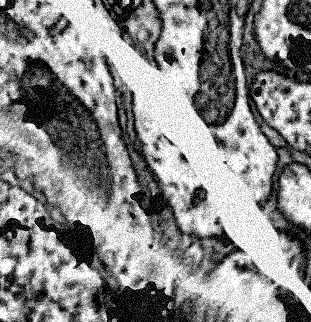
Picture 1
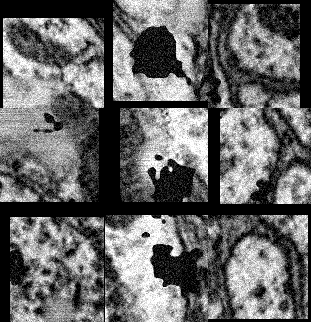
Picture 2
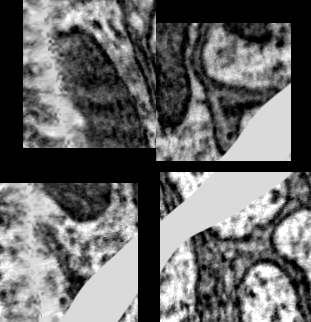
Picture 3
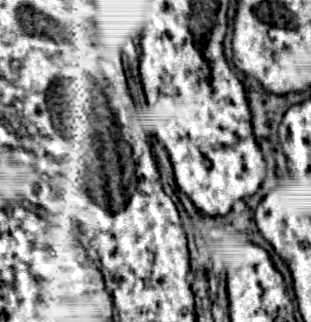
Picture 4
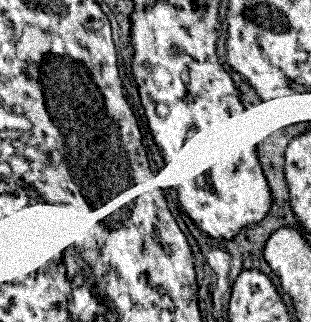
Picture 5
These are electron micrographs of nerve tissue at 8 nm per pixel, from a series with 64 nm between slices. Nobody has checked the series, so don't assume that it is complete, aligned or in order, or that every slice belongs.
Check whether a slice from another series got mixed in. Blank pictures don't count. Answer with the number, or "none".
none

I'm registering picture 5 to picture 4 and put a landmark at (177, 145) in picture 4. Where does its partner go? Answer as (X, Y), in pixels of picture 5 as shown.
(174, 146)

